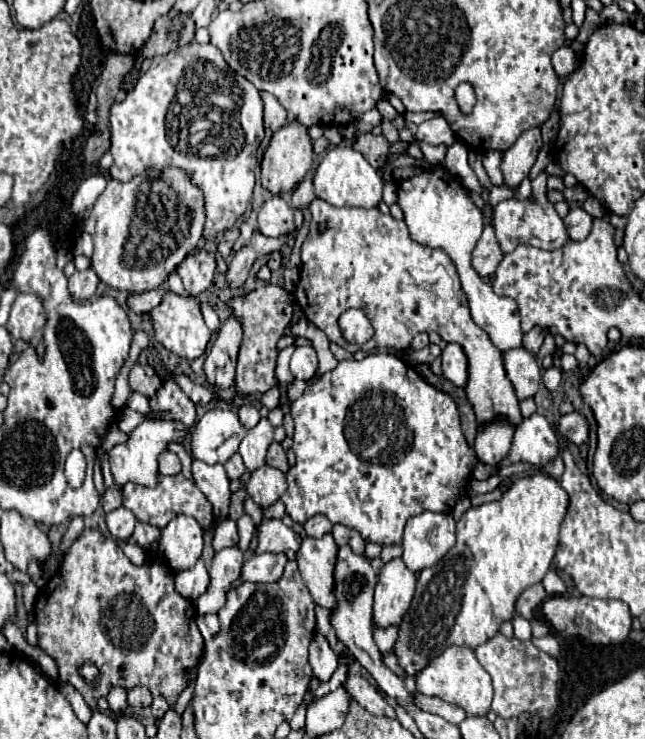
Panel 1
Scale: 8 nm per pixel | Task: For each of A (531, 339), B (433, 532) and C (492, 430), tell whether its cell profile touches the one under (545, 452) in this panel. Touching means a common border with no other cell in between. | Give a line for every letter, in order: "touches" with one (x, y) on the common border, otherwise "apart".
A: apart
B: apart
C: touches (511, 441)

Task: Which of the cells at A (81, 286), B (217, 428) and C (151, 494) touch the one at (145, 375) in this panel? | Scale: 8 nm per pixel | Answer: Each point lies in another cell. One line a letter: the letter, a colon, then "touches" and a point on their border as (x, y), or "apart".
A: apart
B: apart
C: apart

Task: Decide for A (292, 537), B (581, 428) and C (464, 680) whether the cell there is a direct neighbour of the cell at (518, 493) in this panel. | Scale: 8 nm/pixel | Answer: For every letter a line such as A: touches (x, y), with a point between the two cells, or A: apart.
A: apart
B: apart
C: touches (438, 656)

